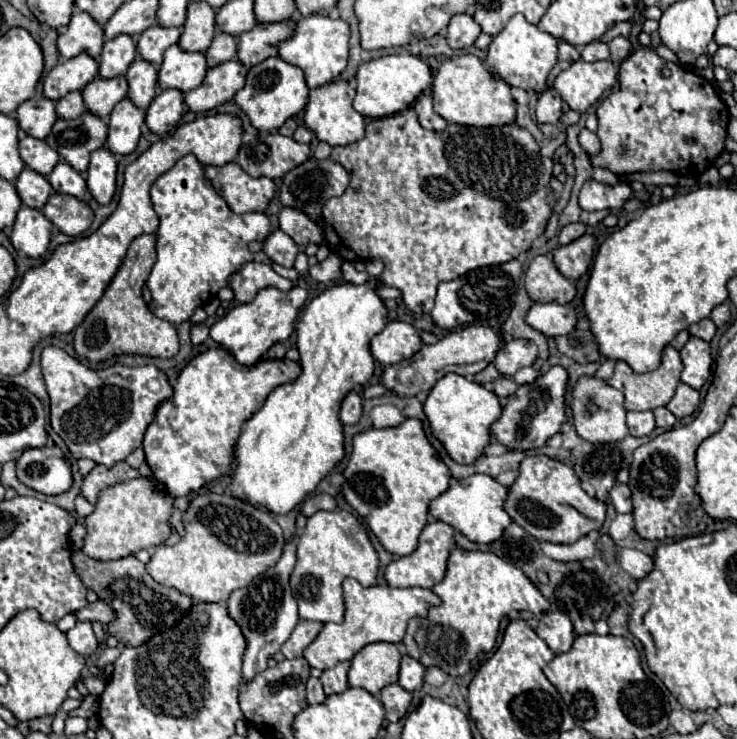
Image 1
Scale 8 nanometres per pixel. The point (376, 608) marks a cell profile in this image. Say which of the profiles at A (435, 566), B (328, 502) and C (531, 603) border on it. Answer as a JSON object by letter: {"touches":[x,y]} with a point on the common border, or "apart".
{"A":{"touches":[405,587]},"B":"apart","C":{"touches":[433,606]}}

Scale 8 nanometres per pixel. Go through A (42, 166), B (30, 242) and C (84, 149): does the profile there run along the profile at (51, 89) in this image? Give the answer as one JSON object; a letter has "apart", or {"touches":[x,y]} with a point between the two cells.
{"A":"apart","B":"apart","C":"apart"}

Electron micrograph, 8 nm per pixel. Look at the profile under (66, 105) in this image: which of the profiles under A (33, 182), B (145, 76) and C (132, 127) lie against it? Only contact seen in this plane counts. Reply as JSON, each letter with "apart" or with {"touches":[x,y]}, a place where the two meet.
{"A":"apart","B":"apart","C":"apart"}

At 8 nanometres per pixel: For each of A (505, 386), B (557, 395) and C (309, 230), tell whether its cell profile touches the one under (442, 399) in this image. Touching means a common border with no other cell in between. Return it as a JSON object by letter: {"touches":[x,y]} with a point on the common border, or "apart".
{"A":{"touches":[495,394]},"B":{"touches":[495,420]},"C":"apart"}

